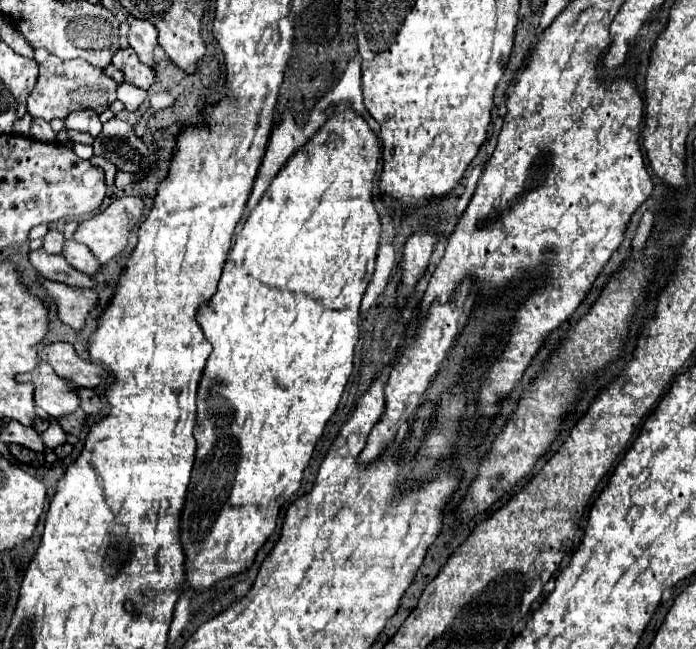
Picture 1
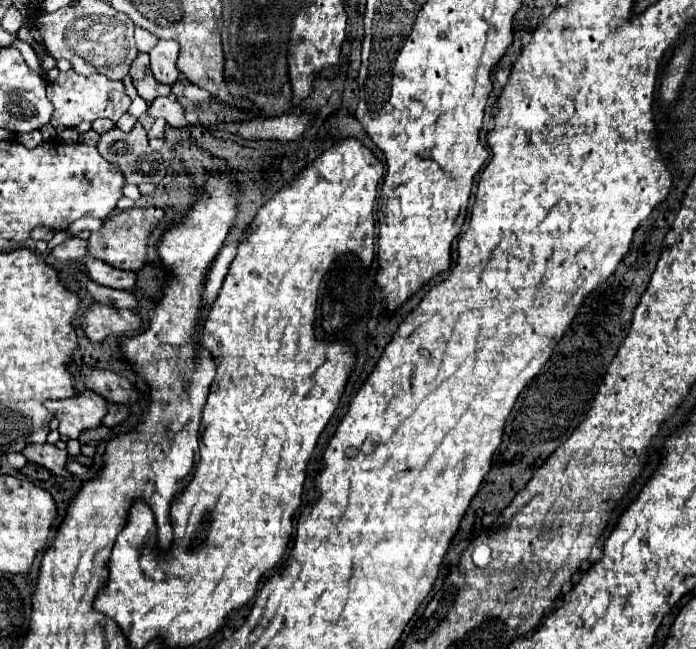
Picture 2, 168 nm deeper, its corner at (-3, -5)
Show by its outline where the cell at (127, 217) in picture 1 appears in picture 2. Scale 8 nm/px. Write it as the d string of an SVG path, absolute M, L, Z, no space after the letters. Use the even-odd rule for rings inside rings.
M132 207L132 209L120 211L112 219L106 219L104 225L90 235L88 253L96 259L106 261L108 265L112 265L116 269L138 271L146 261L148 233L158 225L162 215L164 215L164 211L158 207Z

